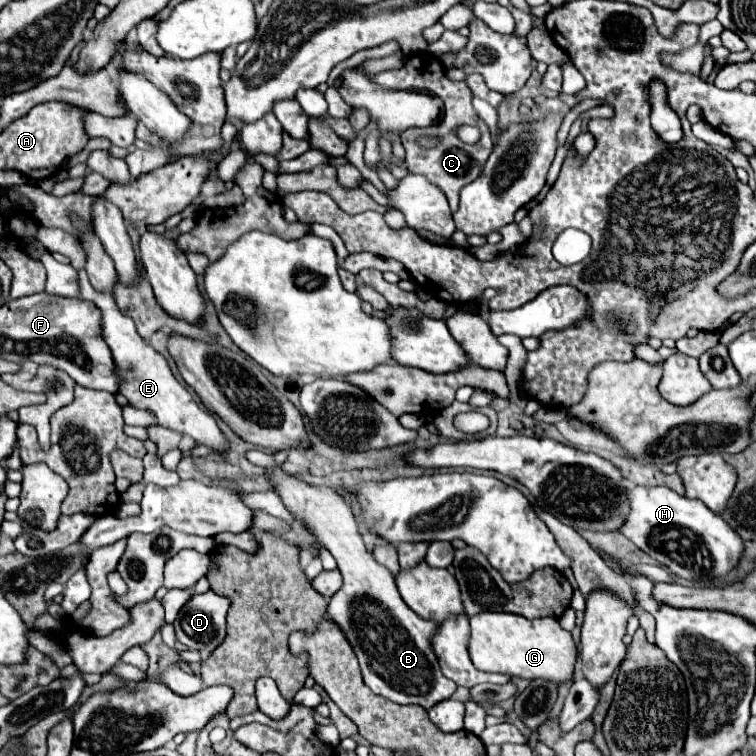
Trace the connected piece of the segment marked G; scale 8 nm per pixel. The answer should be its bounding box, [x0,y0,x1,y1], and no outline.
[469,612,579,686]

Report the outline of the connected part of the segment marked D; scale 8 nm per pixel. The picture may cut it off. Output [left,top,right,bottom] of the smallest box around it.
[173,590,231,654]

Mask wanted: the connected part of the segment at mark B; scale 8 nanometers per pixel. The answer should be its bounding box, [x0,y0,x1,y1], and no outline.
[267,468,455,710]

